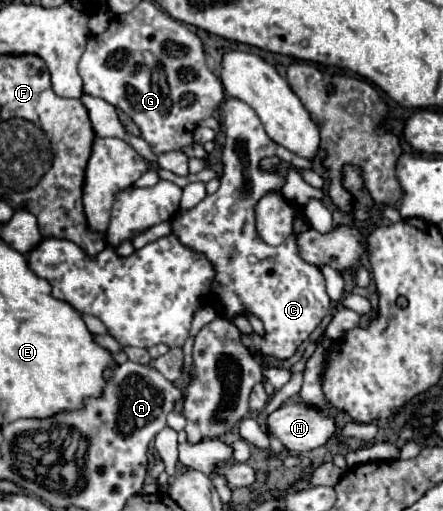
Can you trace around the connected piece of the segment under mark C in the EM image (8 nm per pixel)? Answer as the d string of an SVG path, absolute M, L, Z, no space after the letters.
M230 97L224 101L222 123L226 127L226 143L222 153L224 171L220 189L214 195L206 195L190 211L182 211L178 219L172 219L172 233L178 235L184 245L204 253L214 263L216 279L212 293L218 297L220 311L226 319L232 319L244 311L250 311L262 319L266 335L242 335L242 343L252 351L258 347L264 357L288 359L330 311L330 299L320 269L302 261L294 243L296 235L310 227L302 213L296 219L292 237L282 245L272 247L258 237L254 223L254 203L258 203L266 191L280 191L284 185L282 175L264 173L258 169L258 163L264 157L278 157L300 169L310 169L310 161L274 143L266 135L258 115L240 99Z

